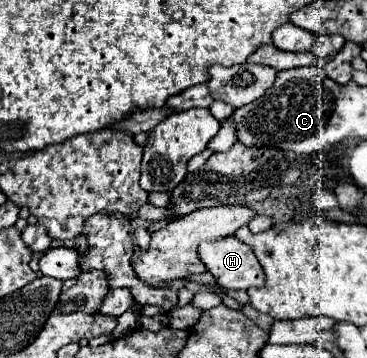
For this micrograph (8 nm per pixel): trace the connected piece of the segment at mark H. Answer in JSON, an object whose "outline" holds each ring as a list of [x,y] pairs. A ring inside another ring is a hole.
{"outline":[[[228,235],[218,241],[202,241],[198,253],[208,271],[218,277],[218,285],[222,289],[262,287],[266,281],[254,249],[236,235]]]}

